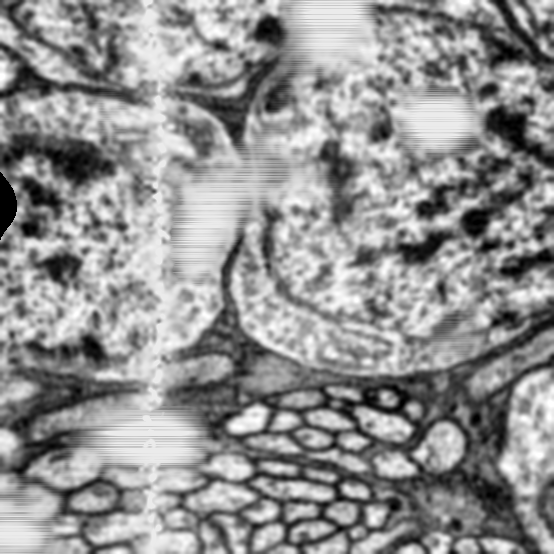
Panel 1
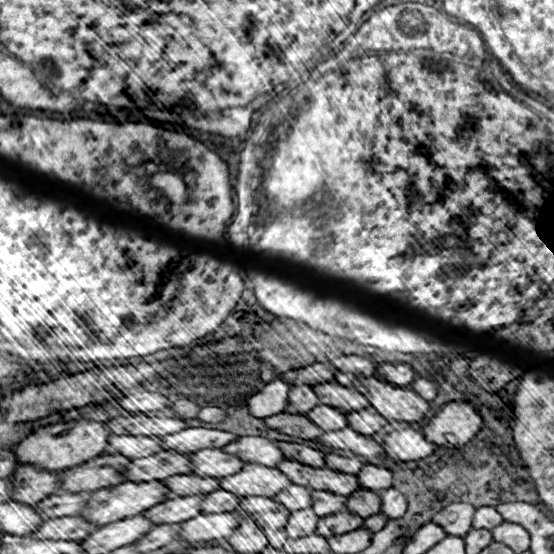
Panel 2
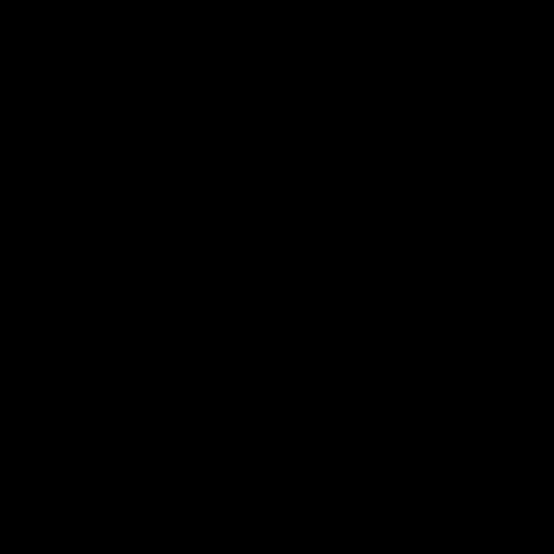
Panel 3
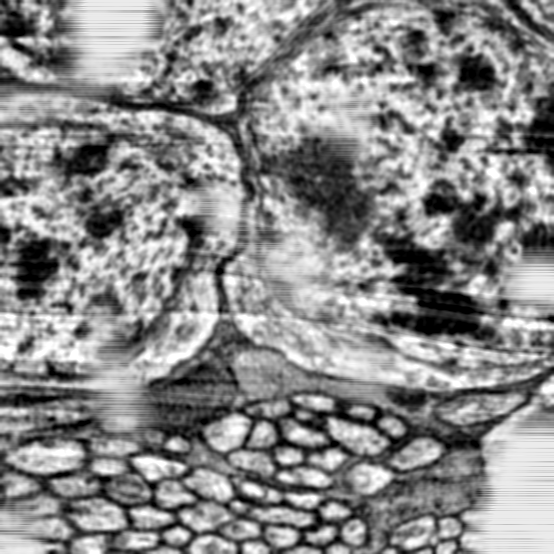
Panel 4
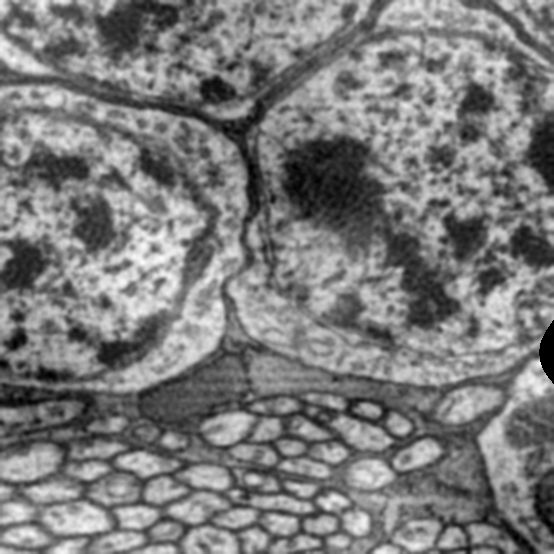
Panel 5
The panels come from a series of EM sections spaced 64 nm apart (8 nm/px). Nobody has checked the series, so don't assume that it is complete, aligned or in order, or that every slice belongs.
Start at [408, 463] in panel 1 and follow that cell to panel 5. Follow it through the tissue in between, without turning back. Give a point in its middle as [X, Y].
[374, 474]

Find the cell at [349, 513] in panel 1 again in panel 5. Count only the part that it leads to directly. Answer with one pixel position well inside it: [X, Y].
[321, 524]

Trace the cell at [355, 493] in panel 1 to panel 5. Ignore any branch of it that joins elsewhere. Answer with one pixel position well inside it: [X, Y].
[330, 501]

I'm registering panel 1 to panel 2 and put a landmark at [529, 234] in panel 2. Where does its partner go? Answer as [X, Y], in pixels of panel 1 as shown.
[548, 182]

